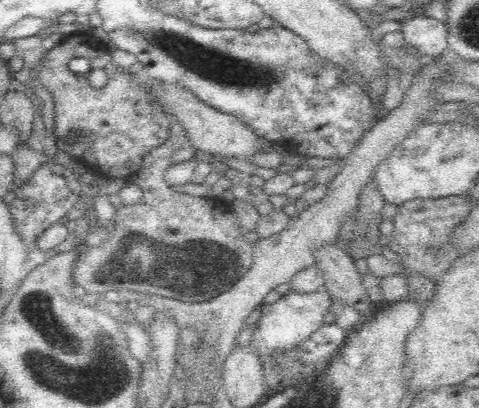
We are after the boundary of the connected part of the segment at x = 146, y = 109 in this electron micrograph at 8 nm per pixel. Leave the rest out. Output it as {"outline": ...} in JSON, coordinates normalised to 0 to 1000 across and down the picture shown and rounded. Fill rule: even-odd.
{"outline":[[[175,71],[150,86],[140,86],[123,110],[96,127],[88,140],[79,203],[86,221],[109,230],[115,250],[117,311],[115,353],[121,370],[142,375],[150,392],[163,395],[173,417],[230,436],[276,436],[292,414],[296,392],[319,365],[334,360],[351,341],[355,311],[365,289],[338,270],[326,250],[315,208],[296,186],[284,186],[251,169],[230,140],[228,130],[203,110],[188,74]],[[180,142],[188,152],[182,179],[150,179],[142,157],[150,145]],[[194,172],[217,172],[225,203],[209,218],[188,211],[186,186]]]}

